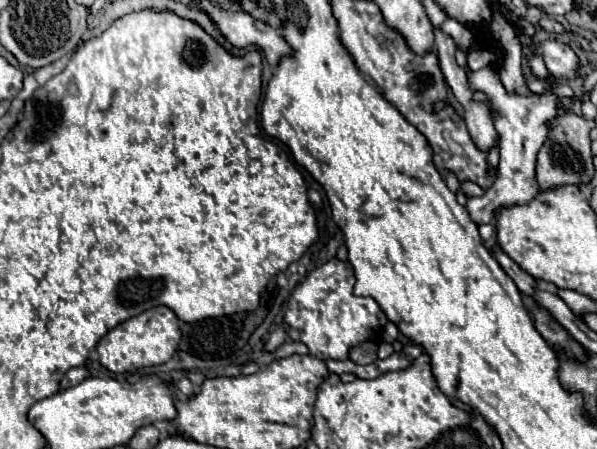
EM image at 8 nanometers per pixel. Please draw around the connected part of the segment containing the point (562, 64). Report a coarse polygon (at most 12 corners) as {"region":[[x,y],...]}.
{"region":[[556,40],[536,42],[556,80],[572,80],[580,70],[574,50]]}

